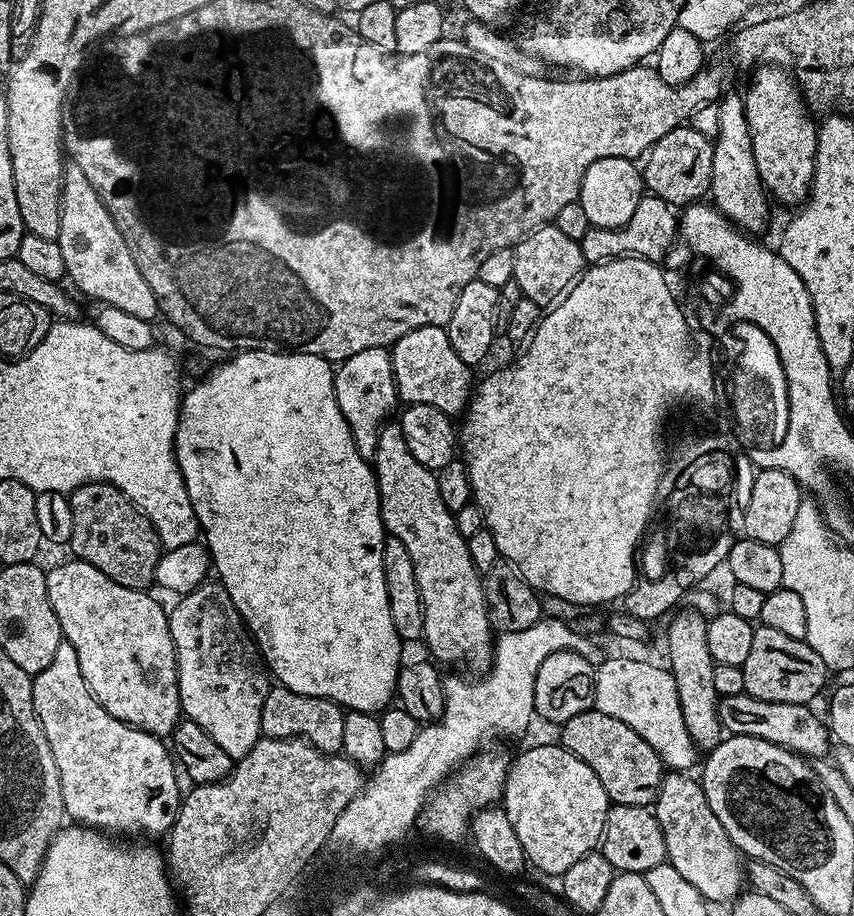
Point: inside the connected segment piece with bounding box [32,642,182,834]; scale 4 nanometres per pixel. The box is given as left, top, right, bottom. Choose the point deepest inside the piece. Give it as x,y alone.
114,777

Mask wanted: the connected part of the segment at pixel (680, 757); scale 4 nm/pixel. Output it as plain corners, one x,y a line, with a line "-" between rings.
612,656
595,665
594,706
618,722
626,722
638,738
646,738
668,770
692,770
697,767
698,749
686,730
682,706
678,702
678,686
667,667
647,664
632,656

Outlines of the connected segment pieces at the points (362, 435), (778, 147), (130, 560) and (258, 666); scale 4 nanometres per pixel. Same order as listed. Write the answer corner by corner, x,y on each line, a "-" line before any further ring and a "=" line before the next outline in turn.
371,348
358,350
358,354
343,361
335,369
336,401
338,410
342,410
342,418
350,426
350,434
354,438
354,446
358,454
366,461
375,461
378,450
378,434
384,427
392,411
397,411
396,379
392,369
392,353
388,348
=
763,64
751,73
752,85
749,86
748,92
743,93
746,122
750,126
750,146
754,146
754,166
758,166
764,190
775,203
777,200
780,204
800,206
808,199
808,193
812,190
818,124
815,119
811,120
813,117
802,95
801,85
794,79
793,73
789,69
787,72
786,69
779,68
776,64
=
84,484
68,496
74,514
71,555
102,570
106,578
127,588
147,589
155,578
162,545
154,526
135,504
112,484
=
202,583
192,593
181,595
176,602
168,612
168,625
176,651
180,711
187,719
198,722
198,726
202,726
202,730
206,730
206,734
210,734
234,762
241,760
262,738
262,702
266,702
270,673
223,584

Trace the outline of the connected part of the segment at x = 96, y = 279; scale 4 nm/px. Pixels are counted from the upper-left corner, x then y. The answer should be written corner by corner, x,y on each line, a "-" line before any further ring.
71,162
64,166
60,217
62,223
58,225
56,241
62,246
66,276
76,283
75,291
85,292
92,302
118,306
118,310
126,310
126,314
134,314
134,318
155,321
160,316
160,307
154,298
154,290
146,286
146,278
142,278
134,262
134,254
130,254
130,246
126,246
126,238
122,238
98,190
90,186
90,178
86,178
82,166

